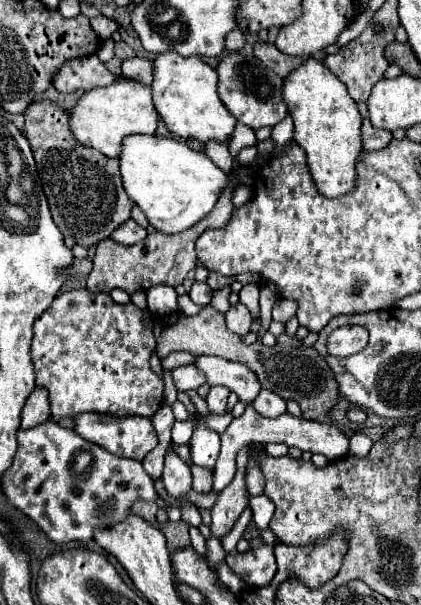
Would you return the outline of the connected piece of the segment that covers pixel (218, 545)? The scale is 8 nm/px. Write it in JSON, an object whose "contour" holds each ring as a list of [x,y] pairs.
{"contour":[[[210,536],[210,540],[206,542],[206,560],[212,564],[212,566],[218,566],[218,564],[222,564],[224,560],[226,560],[226,550],[224,550],[224,546],[222,546],[222,542],[218,540],[218,538],[214,538],[214,536]]]}

